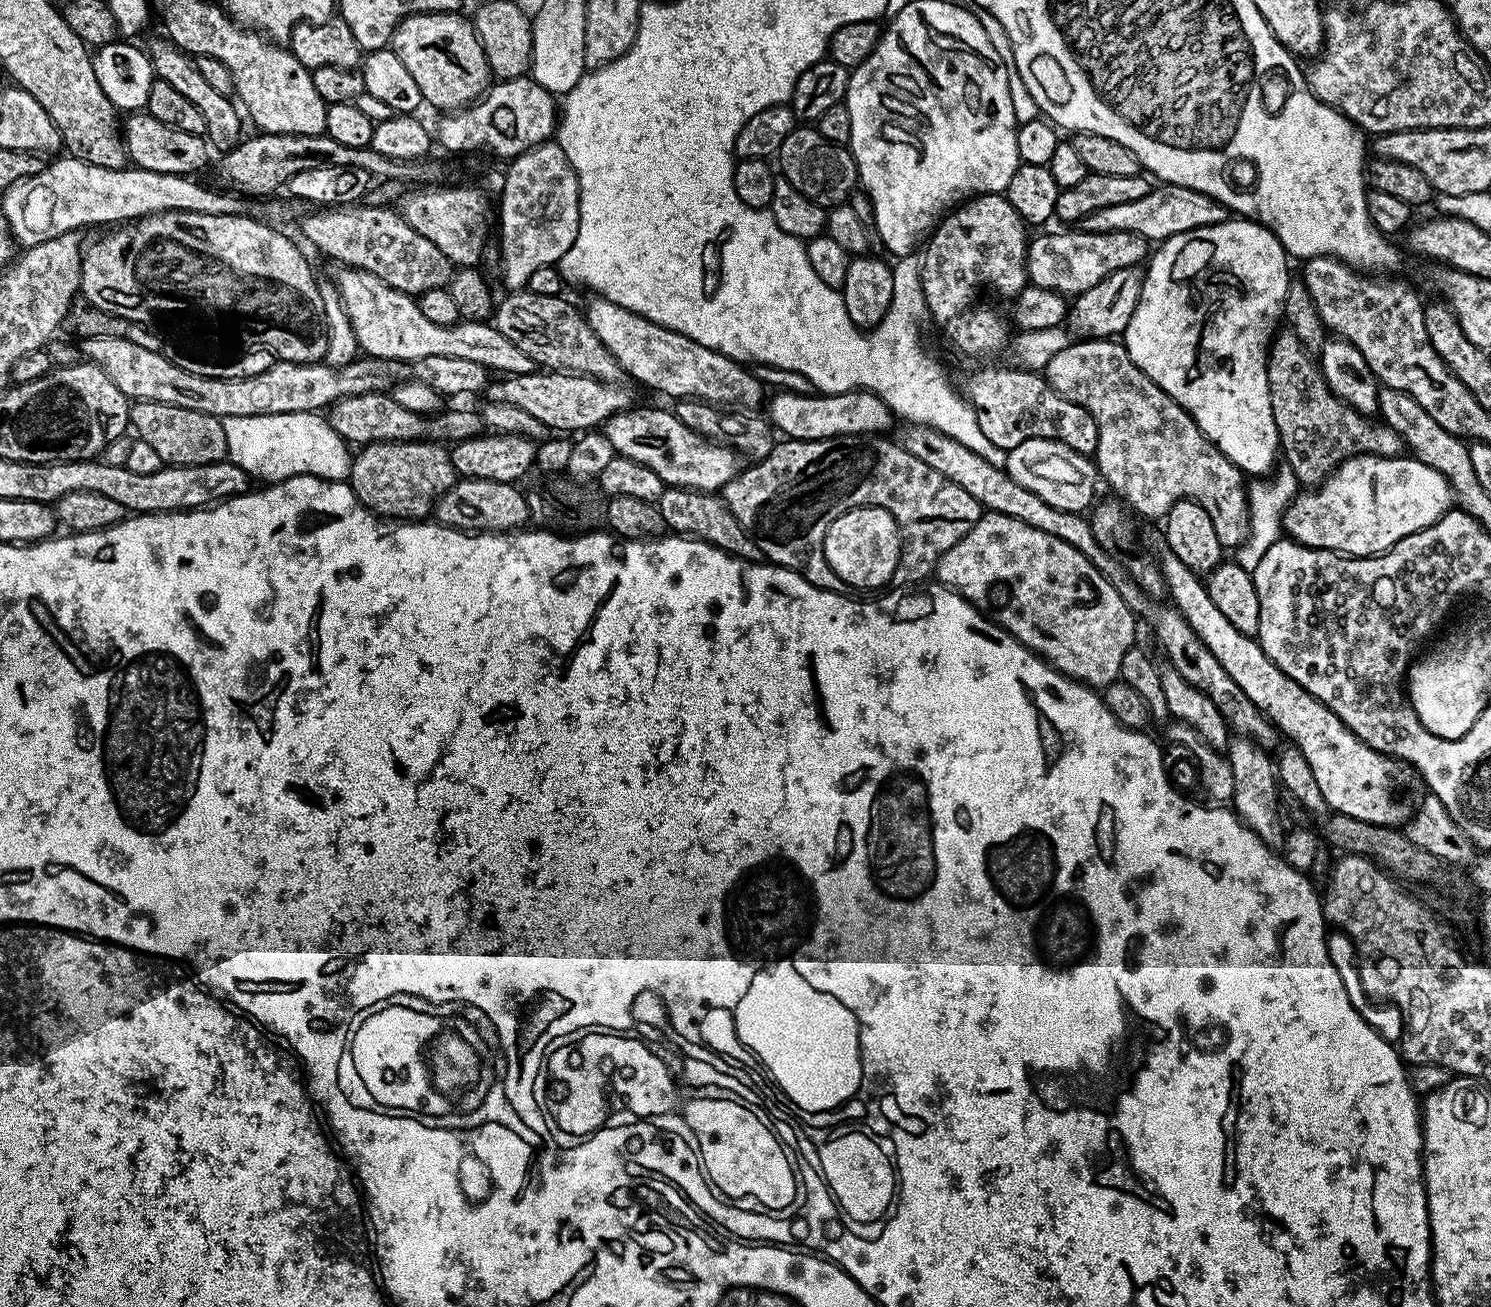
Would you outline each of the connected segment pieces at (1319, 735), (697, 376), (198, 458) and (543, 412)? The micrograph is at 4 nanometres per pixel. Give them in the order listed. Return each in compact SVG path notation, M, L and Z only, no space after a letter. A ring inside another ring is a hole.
M1159 531L1146 536L1146 544L1160 563L1171 603L1184 615L1194 634L1206 646L1206 650L1210 650L1210 654L1218 658L1218 666L1222 666L1222 670L1226 670L1226 674L1230 674L1230 678L1234 678L1234 682L1242 686L1242 694L1246 694L1246 698L1250 698L1250 702L1254 702L1254 706L1258 706L1258 710L1272 721L1277 733L1280 733L1287 743L1294 744L1298 750L1302 750L1306 762L1310 762L1310 770L1314 770L1314 779L1318 781L1318 786L1322 789L1322 798L1327 802L1329 809L1333 813L1349 815L1350 818L1380 824L1382 827L1396 828L1407 825L1426 795L1424 779L1415 768L1405 760L1384 756L1380 752L1375 752L1370 746L1366 746L1366 742L1359 740L1340 721L1334 710L1330 710L1321 700L1302 690L1302 686L1298 686L1294 678L1282 674L1282 670L1278 670L1278 666L1274 666L1274 662L1270 662L1270 658L1262 650L1259 639L1247 636L1230 624L1229 619L1211 601L1205 581L1197 573L1192 572L1190 566L1186 566L1186 562L1182 562L1182 558L1174 554L1174 550L1170 550L1170 546Z
M592 298L586 307L586 315L590 330L602 338L602 346L614 354L621 369L656 392L665 392L671 398L707 400L717 406L727 405L727 400L737 400L740 403L737 405L748 406L744 404L756 404L765 399L765 385L749 369L747 372L743 363L710 350L689 336L671 332L661 324L603 298Z
M138 400L130 408L130 428L139 439L146 441L157 452L165 466L206 466L223 460L228 455L221 417L202 414L198 410Z
M537 370L501 380L504 380L501 384L489 383L486 389L489 401L513 404L544 423L556 434L576 434L581 430L599 429L615 412L625 412L634 404L631 394L623 388L623 383L607 384L605 380L579 376L576 372Z

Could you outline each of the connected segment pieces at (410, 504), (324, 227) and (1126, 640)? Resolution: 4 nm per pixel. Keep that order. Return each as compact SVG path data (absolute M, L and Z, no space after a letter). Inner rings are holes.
M427 440L414 441L378 441L365 444L360 453L353 455L350 483L354 494L365 508L375 512L381 518L395 518L401 522L420 522L433 515L436 502L446 490L457 482L457 474L452 465L452 453L443 443Z
M328 206L323 210L312 210L308 217L301 222L300 228L304 236L320 251L325 252L332 260L341 260L341 265L356 268L359 272L374 274L374 278L382 278L386 286L394 286L394 290L404 292L407 296L418 298L426 290L448 288L452 281L454 265L451 260L434 246L414 226L404 221L403 215L396 212L392 206Z
M985 511L976 525L942 554L934 565L934 576L1041 656L1051 668L1090 688L1103 690L1120 679L1122 658L1137 643L1137 617L1122 602L1122 594L1083 554L1074 550L1070 542L1062 542L1062 538L1046 534L1046 530L1034 530L1034 526L1026 526L1026 522L1006 514Z

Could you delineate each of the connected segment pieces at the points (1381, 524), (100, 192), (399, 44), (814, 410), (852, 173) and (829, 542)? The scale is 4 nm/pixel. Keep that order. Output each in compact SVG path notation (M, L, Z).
M1355 456L1343 460L1323 484L1301 491L1284 511L1282 528L1291 539L1308 548L1325 548L1345 556L1379 556L1401 540L1442 518L1453 507L1448 479L1422 461L1398 456Z
M65 155L41 172L10 186L2 194L2 214L15 243L25 249L58 238L67 232L85 230L91 224L120 226L155 212L198 212L219 216L247 216L245 201L235 195L203 188L192 176L158 174L145 168L103 168Z
M419 12L405 16L394 30L390 49L402 60L414 78L425 105L441 108L441 113L467 108L490 87L486 54L476 37L476 29L455 12Z
M780 390L773 396L776 397L772 401L767 401L767 419L781 437L790 440L825 440L835 436L884 434L894 421L892 409L879 396L863 390L810 396Z
M797 126L793 132L786 134L786 142L782 142L778 153L779 160L783 179L789 180L794 190L806 194L806 198L818 202L825 210L845 203L857 191L860 175L851 151L843 144L826 142L815 127Z
M858 507L840 515L830 524L823 539L827 564L847 587L874 590L893 581L902 550L896 520L884 507Z

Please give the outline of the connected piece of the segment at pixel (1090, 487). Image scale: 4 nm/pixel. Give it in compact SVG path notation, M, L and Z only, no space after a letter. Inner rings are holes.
M1030 438L1006 452L1006 471L1018 486L1038 494L1042 502L1063 512L1087 513L1097 499L1098 469L1092 456L1083 456L1057 440Z

